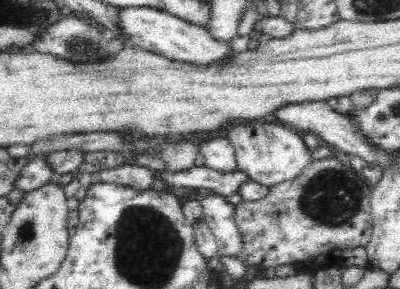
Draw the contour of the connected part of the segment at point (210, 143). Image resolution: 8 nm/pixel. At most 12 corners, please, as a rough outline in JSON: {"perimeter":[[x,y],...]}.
{"perimeter":[[227,137],[199,144],[204,164],[220,174],[236,172]]}

